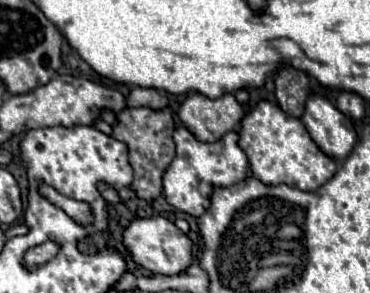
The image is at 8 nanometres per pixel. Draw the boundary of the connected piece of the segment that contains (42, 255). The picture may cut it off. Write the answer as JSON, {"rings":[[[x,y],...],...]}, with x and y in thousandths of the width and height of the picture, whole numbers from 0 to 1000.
{"rings":[[[122,826],[105,840],[89,840],[68,860],[62,874],[62,901],[73,922],[100,922],[105,908],[116,908],[122,894],[132,894],[138,881],[149,881],[149,867],[159,860],[159,840],[149,840],[149,826]]]}

